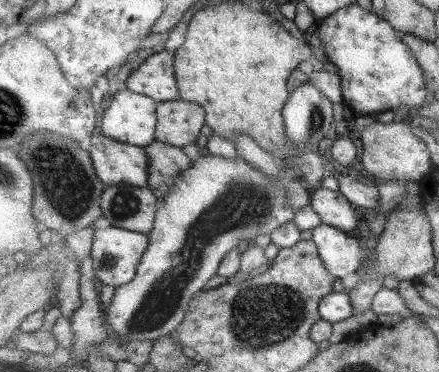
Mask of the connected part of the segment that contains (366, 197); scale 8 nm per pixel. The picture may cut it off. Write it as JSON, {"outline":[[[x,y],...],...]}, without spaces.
{"outline":[[[352,173],[346,176],[339,175],[337,178],[340,191],[352,202],[356,209],[361,212],[378,207],[380,193],[377,183],[365,185],[361,183]]]}

